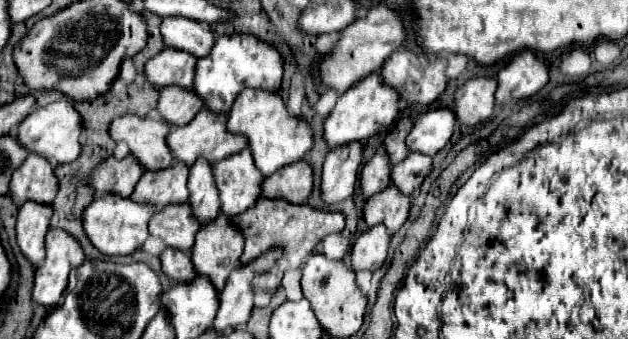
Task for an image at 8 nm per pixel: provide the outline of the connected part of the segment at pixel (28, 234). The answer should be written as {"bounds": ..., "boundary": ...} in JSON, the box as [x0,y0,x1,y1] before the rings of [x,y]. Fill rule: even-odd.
{"bounds":[17,200,51,266],"boundary":[[[27,200],[19,208],[17,242],[33,266],[39,266],[45,258],[45,236],[49,232],[51,214],[51,204],[39,204],[35,200]]]}

